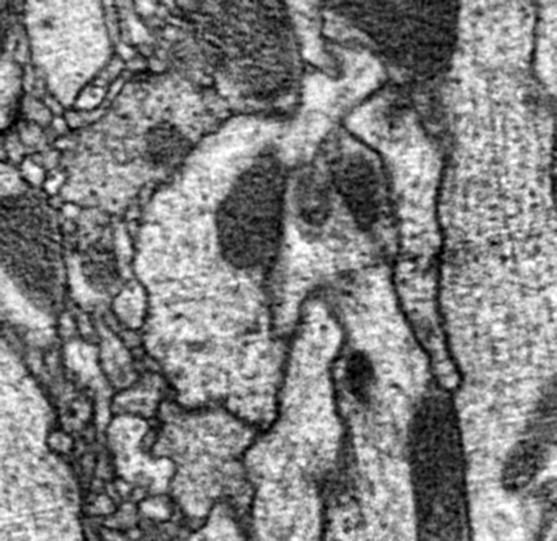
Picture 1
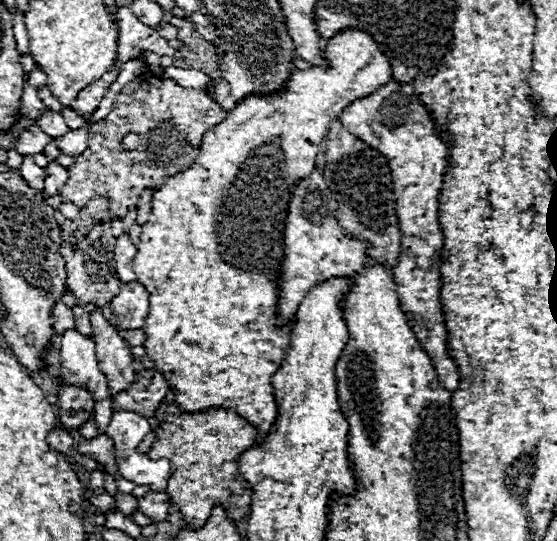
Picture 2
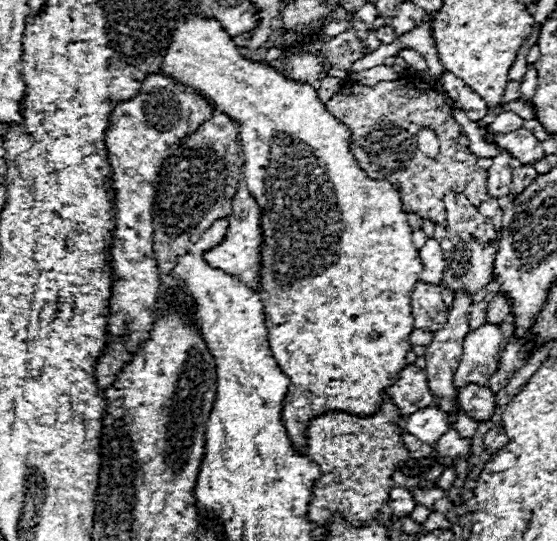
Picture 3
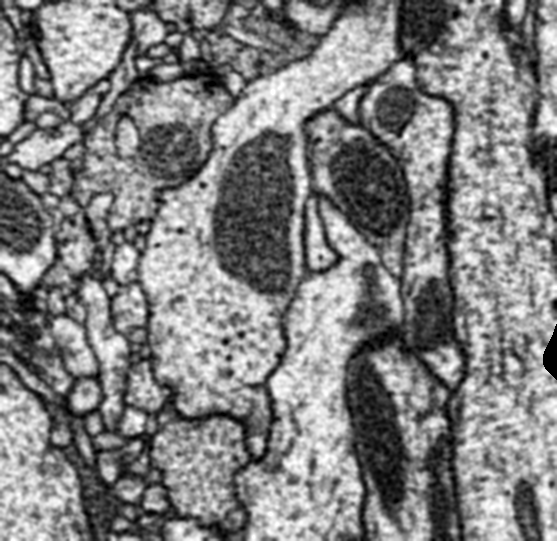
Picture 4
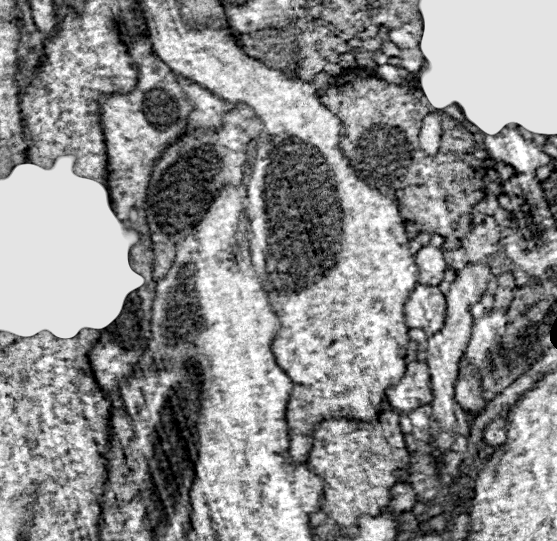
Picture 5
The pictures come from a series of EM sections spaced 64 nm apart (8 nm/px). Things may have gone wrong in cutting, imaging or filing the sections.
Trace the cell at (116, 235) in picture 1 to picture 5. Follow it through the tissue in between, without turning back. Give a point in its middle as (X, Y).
(430, 266)

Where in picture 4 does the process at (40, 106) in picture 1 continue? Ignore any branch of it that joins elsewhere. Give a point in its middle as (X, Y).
(26, 68)

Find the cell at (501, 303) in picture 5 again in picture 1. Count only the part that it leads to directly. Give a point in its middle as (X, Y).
(67, 327)

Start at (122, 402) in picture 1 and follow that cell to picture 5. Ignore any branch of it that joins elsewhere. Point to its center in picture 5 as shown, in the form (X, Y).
(413, 389)

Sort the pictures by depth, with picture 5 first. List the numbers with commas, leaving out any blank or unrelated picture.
5, 4, 3, 2, 1

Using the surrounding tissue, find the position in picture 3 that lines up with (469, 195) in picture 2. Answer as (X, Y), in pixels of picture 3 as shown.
(87, 195)

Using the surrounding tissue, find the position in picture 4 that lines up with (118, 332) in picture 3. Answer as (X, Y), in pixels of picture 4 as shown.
(438, 332)

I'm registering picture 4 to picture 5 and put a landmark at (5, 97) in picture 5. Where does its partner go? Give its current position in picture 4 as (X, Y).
(551, 97)

